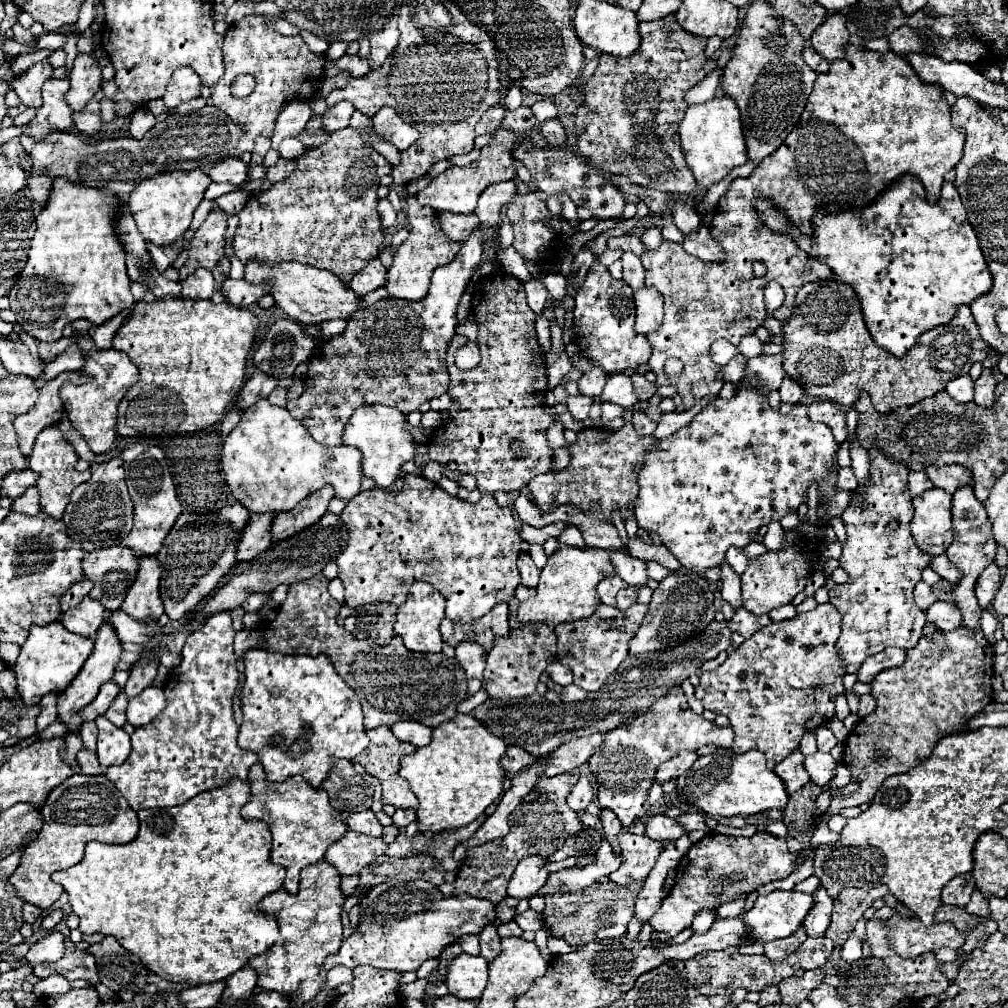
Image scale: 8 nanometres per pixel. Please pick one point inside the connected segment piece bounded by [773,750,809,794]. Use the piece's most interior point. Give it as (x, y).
(791, 771)

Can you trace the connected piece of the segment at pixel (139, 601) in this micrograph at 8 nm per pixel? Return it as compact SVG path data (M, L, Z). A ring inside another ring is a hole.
M141 558L137 580L127 592L121 610L139 622L157 622L163 614L163 602L159 598L159 578L161 570L155 558Z

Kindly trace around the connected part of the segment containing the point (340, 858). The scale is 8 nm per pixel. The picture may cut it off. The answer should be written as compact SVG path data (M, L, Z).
M347 830L337 842L329 846L325 852L327 862L331 862L341 876L359 874L365 866L369 866L377 856L387 852L387 844L383 838L373 838L355 830Z

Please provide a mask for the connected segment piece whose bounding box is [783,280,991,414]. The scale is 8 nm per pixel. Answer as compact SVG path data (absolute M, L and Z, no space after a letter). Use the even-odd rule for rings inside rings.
M837 280L813 282L799 290L795 314L785 322L783 340L785 370L791 380L805 386L807 394L817 400L853 406L859 390L865 390L881 414L935 396L949 380L967 374L973 362L983 362L989 350L991 346L979 338L969 306L961 306L947 326L925 332L903 358L895 358L873 342L855 290Z

